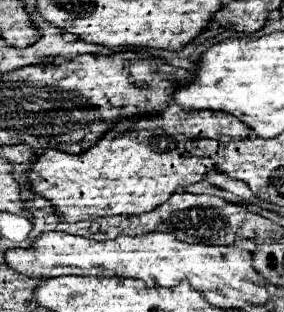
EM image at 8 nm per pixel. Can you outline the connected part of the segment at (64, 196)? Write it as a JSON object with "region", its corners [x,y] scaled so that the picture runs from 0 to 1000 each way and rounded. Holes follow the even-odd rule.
{"region":[[[606,333],[570,372],[514,372],[479,385],[423,385],[401,417],[352,442],[289,494],[225,494],[162,481],[134,500],[99,577],[113,609],[183,647],[197,686],[232,712],[324,705],[352,692],[493,692],[577,654],[613,615],[711,583],[754,538],[746,513],[648,494],[655,449],[676,442],[880,442],[880,410],[789,359],[718,359],[718,378],[662,346]],[[465,404],[465,410],[458,410]],[[458,410],[458,417],[451,417]]]}

